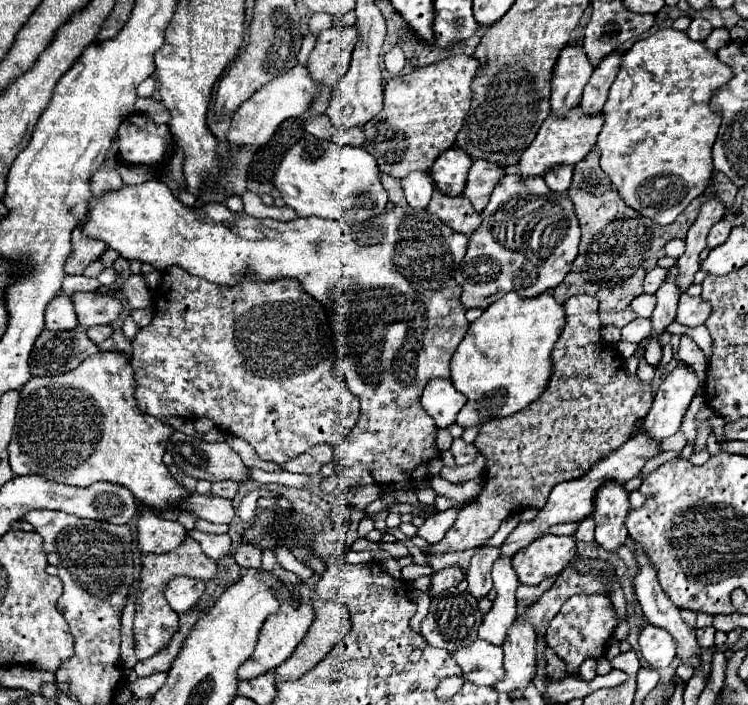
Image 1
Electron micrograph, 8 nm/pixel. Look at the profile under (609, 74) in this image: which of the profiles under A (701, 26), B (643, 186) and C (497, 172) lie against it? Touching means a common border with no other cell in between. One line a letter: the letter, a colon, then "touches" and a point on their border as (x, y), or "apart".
A: apart
B: touches (612, 82)
C: apart

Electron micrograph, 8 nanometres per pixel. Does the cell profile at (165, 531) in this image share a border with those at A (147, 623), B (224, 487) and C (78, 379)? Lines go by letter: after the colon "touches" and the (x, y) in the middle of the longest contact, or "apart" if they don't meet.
A: touches (163, 552)
B: apart
C: touches (151, 507)

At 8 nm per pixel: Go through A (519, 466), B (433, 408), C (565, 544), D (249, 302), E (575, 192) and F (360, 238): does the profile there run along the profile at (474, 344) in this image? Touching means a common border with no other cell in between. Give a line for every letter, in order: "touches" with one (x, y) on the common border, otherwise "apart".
A: touches (548, 379)
B: touches (462, 394)
C: apart
D: apart
E: touches (554, 298)
F: touches (455, 350)

